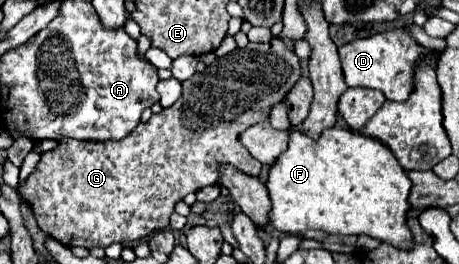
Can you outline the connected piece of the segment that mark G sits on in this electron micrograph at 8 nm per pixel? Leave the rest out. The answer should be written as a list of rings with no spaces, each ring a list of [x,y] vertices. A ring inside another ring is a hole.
[[[271,38],[267,44],[247,44],[231,54],[211,62],[205,72],[195,72],[191,80],[185,80],[183,96],[161,114],[151,116],[149,122],[139,124],[123,140],[109,142],[79,142],[61,140],[53,152],[45,152],[17,192],[33,208],[37,226],[57,242],[65,246],[83,248],[107,248],[115,242],[129,244],[143,240],[157,230],[169,226],[169,216],[175,204],[189,192],[197,192],[203,186],[217,184],[221,180],[221,166],[233,166],[243,174],[257,176],[261,162],[257,162],[247,148],[239,142],[243,130],[257,122],[265,122],[271,106],[283,102],[289,90],[301,78],[301,64],[297,54],[281,40]]]

